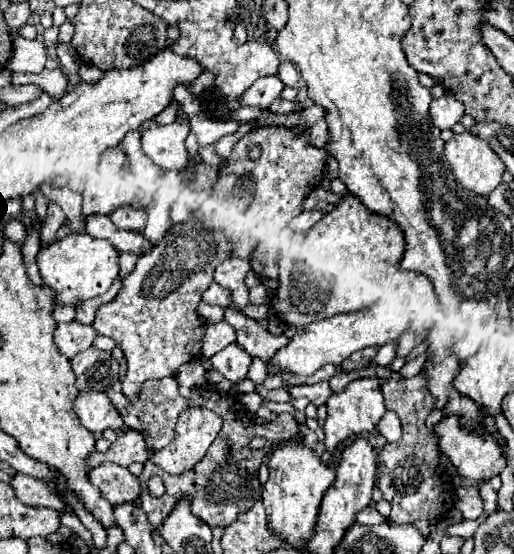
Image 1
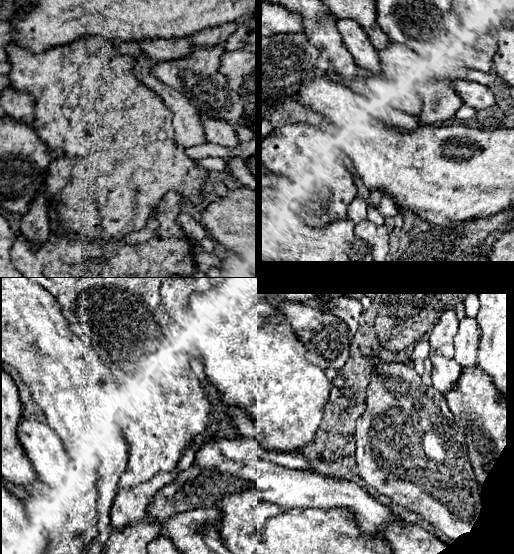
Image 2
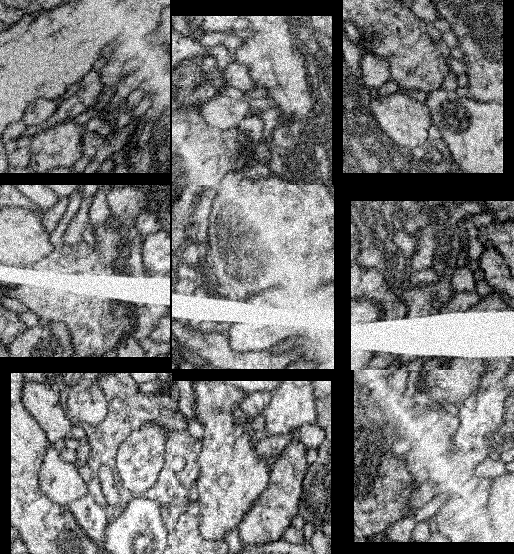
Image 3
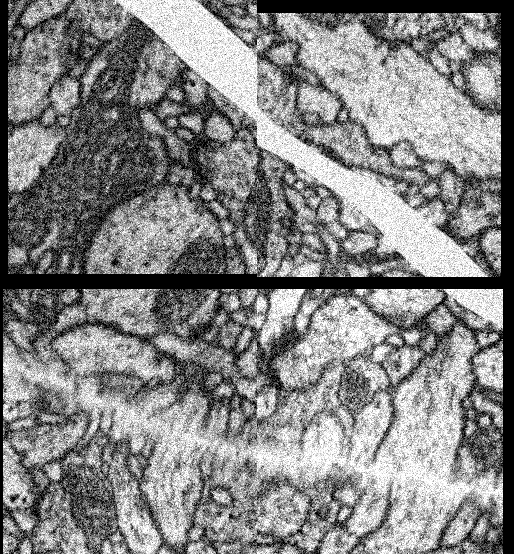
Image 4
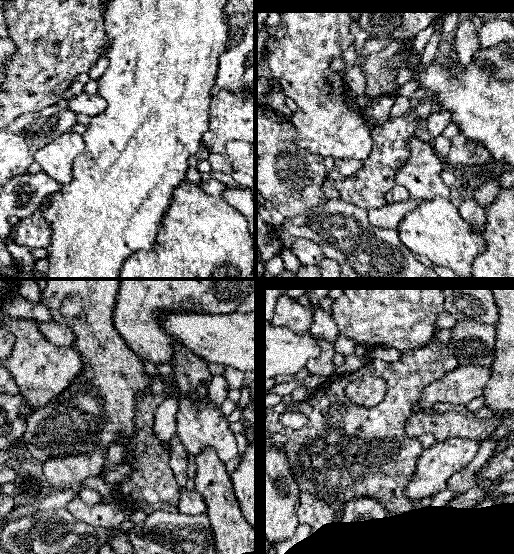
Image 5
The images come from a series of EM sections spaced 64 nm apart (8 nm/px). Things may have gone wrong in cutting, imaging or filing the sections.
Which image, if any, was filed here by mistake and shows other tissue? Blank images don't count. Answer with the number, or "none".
2

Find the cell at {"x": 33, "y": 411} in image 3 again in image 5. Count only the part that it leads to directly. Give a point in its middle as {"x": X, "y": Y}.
{"x": 465, "y": 384}

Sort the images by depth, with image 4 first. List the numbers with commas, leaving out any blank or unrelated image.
4, 3, 1, 5

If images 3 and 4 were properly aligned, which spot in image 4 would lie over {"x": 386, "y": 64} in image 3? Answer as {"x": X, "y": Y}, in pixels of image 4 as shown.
{"x": 56, "y": 86}

